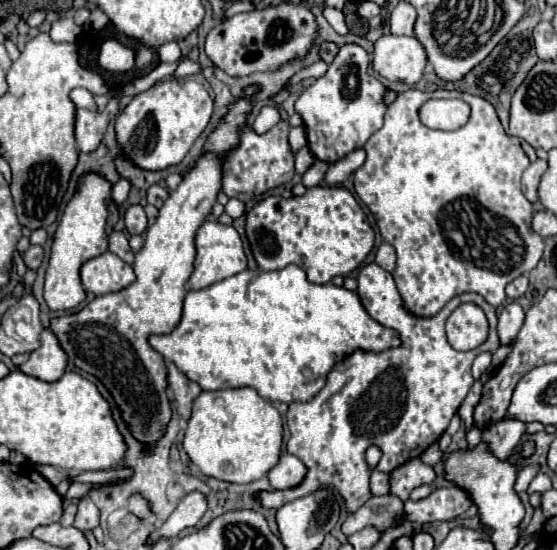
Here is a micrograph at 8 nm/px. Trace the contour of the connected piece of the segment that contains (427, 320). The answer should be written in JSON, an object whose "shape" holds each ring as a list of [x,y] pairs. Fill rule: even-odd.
{"shape":[[[377,263],[365,265],[357,275],[357,293],[367,313],[385,327],[399,331],[403,345],[381,353],[355,351],[343,359],[327,377],[327,385],[339,387],[325,401],[319,401],[319,393],[309,403],[291,403],[287,411],[289,441],[287,453],[299,457],[307,467],[303,481],[297,487],[283,491],[257,491],[255,499],[265,509],[279,509],[289,501],[315,493],[323,487],[333,487],[345,501],[347,513],[355,513],[369,497],[371,469],[365,459],[365,451],[377,445],[383,451],[377,471],[391,473],[409,459],[421,457],[421,453],[435,443],[447,429],[451,417],[463,403],[469,387],[473,385],[471,363],[483,353],[495,353],[499,349],[497,313],[479,293],[461,293],[453,297],[437,315],[417,317],[401,301],[401,293],[395,287],[391,273]],[[461,303],[477,303],[489,319],[489,337],[473,351],[455,351],[445,337],[445,319]]]}

